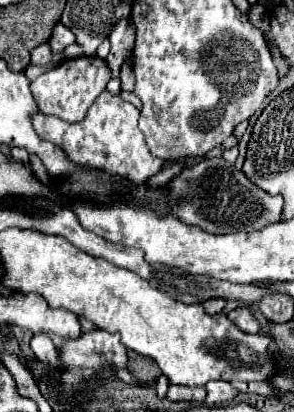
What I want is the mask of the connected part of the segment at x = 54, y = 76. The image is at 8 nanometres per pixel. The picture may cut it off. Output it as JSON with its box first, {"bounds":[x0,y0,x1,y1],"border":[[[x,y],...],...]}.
{"bounds":[30,55,112,123],"border":[[[82,55],[82,57],[60,61],[54,69],[42,73],[36,81],[32,81],[30,89],[32,89],[32,95],[34,95],[42,113],[54,115],[54,117],[64,119],[68,123],[80,123],[86,117],[88,107],[106,89],[106,83],[110,79],[112,79],[110,67],[104,59]]]}

